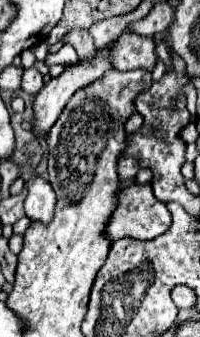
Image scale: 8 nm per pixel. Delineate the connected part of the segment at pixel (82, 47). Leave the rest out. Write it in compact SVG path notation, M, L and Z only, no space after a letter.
M75 30L75 32L69 32L69 34L63 38L63 42L65 42L65 44L71 44L71 46L77 50L79 60L87 60L87 58L91 58L91 54L95 54L93 38L89 36L87 30Z

